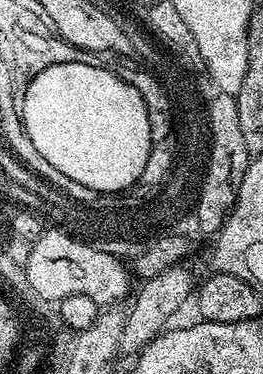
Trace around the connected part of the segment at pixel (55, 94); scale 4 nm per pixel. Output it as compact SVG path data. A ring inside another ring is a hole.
M60 61L58 65L47 67L47 71L35 75L27 87L25 96L19 105L21 106L19 116L25 124L25 132L31 139L31 143L35 143L35 151L39 151L39 155L43 155L43 159L47 159L47 163L51 163L51 167L59 167L59 171L63 171L63 175L66 176L69 183L85 191L94 189L100 193L119 193L137 184L141 172L147 166L149 150L152 147L151 131L143 95L139 95L139 91L135 91L135 87L129 84L124 76L116 77L111 70L101 68L100 64L89 65L85 61Z

